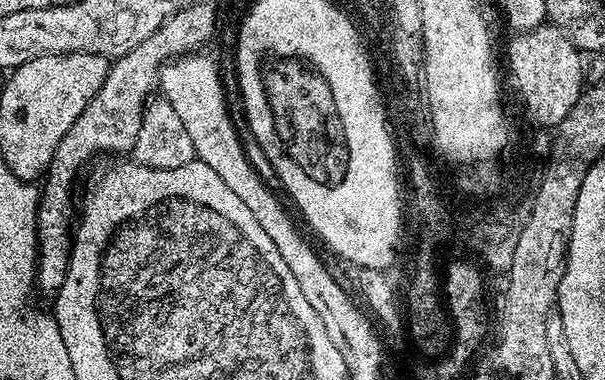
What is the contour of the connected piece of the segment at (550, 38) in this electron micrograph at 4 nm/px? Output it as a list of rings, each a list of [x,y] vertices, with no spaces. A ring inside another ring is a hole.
[[[553,22],[536,26],[531,35],[517,40],[511,48],[514,75],[534,116],[557,126],[568,110],[576,106],[584,91],[578,84],[578,64],[584,56],[570,37]]]

